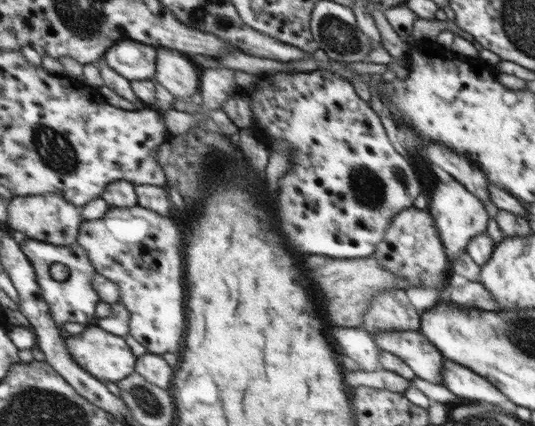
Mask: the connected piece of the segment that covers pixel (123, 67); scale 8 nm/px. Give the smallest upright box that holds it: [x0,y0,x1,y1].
[101,39,155,80]

